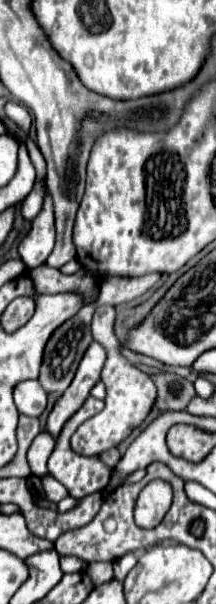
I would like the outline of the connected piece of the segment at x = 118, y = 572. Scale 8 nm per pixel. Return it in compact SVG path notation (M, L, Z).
M124 554L122 558L118 558L118 560L114 560L114 578L118 580L118 582L122 582L126 576L128 576L128 572L134 568L134 564L136 564L136 558L138 558L138 554Z

